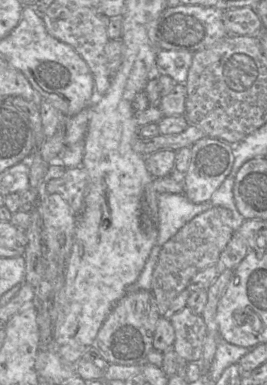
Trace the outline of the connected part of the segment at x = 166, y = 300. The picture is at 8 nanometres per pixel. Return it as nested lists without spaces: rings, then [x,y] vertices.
[[[212,206],[187,222],[162,246],[151,282],[151,291],[161,316],[169,315],[172,301],[187,288],[198,272],[215,266],[234,233],[231,211],[221,206]]]

